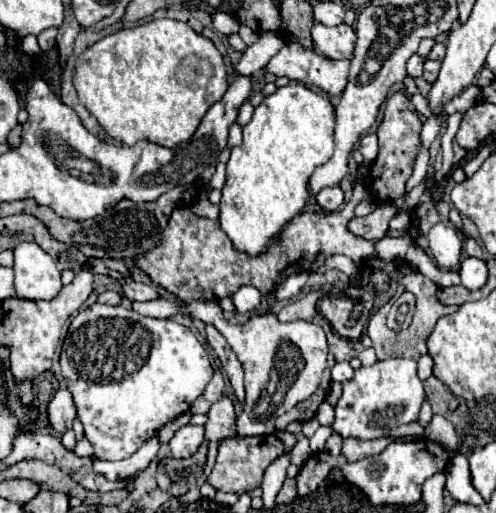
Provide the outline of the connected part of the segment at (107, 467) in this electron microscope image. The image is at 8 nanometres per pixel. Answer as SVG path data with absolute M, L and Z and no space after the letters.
M153 436L153 438L149 438L149 442L145 442L145 446L141 446L129 458L119 460L119 462L95 460L93 468L95 468L95 472L103 474L107 480L123 480L123 478L133 476L133 474L141 472L143 468L147 468L147 464L155 458L157 450L159 450L159 440Z

